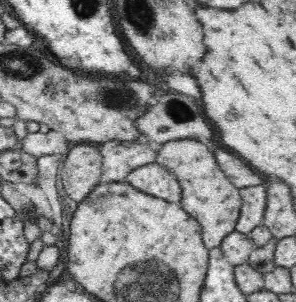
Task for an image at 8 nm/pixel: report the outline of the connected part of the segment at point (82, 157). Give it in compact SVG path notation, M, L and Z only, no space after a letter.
M78 143L69 149L60 171L63 188L76 202L82 201L101 182L102 156L92 144Z

